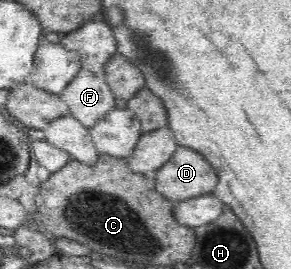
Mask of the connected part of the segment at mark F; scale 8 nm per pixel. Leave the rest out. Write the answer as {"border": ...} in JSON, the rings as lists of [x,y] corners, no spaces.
{"border":[[[80,69],[59,96],[68,104],[69,114],[88,129],[116,109],[115,94],[106,82],[105,75],[86,69]]]}

